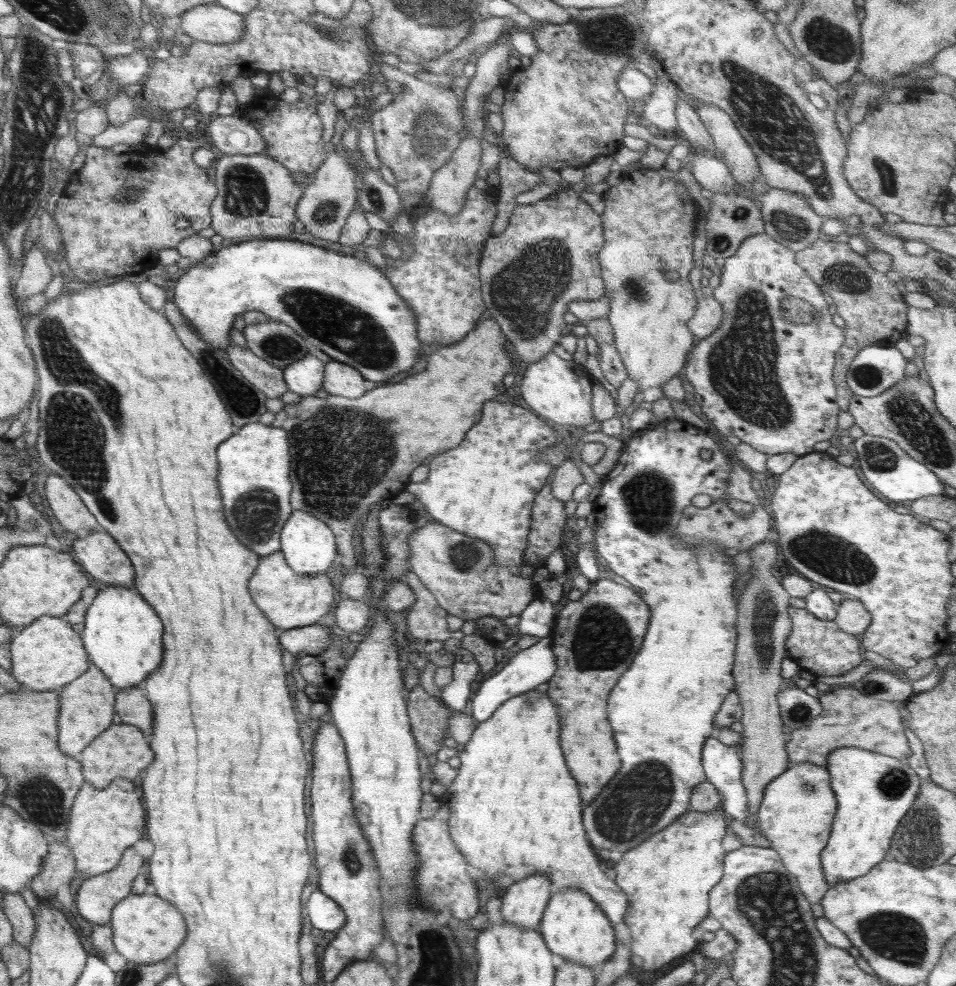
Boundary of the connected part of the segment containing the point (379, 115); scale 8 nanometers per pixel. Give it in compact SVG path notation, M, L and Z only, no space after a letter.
M377 52L374 62L374 72L380 79L396 80L403 86L388 106L372 114L371 129L379 162L392 170L398 182L394 188L398 191L403 208L410 213L416 206L423 205L433 174L447 164L462 140L458 133L465 129L461 101L453 96L451 88L424 83L413 74L388 66Z

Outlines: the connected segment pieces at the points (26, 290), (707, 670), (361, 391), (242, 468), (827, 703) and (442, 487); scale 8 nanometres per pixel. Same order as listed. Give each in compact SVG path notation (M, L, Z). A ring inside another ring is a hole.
M38 245L24 255L15 286L17 300L24 302L35 294L42 294L46 289L53 277L46 258L46 251Z
M680 420L657 423L653 429L636 433L627 442L623 443L620 458L614 466L614 470L603 477L604 486L601 488L600 496L592 502L592 513L596 522L595 542L600 558L606 560L612 573L618 574L630 582L634 591L639 593L640 598L650 608L650 624L648 624L642 650L636 654L630 670L626 670L621 675L607 698L607 717L610 724L612 724L614 740L616 740L616 746L618 746L618 754L622 758L622 768L604 786L604 790L583 808L582 820L587 833L587 839L597 851L606 848L611 851L617 850L618 852L625 853L627 850L642 844L644 840L650 838L654 833L660 832L660 830L672 824L676 817L690 810L689 800L693 788L697 784L706 781L701 757L704 743L711 737L711 732L715 728L714 719L718 709L728 694L735 690L736 684L734 683L732 670L738 636L735 624L739 608L737 607L736 592L734 592L733 588L736 586L736 582L738 582L739 574L732 564L732 557L726 555L722 547L710 541L694 546L676 538L676 529L678 529L678 522L682 518L682 513L687 506L691 505L692 498L696 494L708 494L713 500L718 500L723 498L725 492L727 492L726 480L729 480L729 474L731 474L730 464L728 464L728 458L720 450L721 448L714 440L714 436L696 426L691 426Z
M335 360L325 364L323 390L330 395L359 398L380 384L366 380L358 370Z
M252 422L236 432L224 446L220 446L220 486L224 486L224 510L228 510L228 522L232 522L232 530L236 530L236 538L253 550L260 557L280 551L280 534L286 520L291 515L290 497L290 443L286 432L280 428L264 426L260 422Z
M846 685L833 687L829 692L820 694L819 701L822 712L808 726L793 730L788 736L786 752L790 764L809 762L824 767L831 752L847 746L900 760L908 760L912 754L904 733L904 718L895 702L861 695L853 686Z
M486 402L482 406L482 416L466 438L452 450L438 454L430 462L428 477L420 483L409 482L406 491L416 496L434 522L448 526L468 538L478 538L493 546L493 559L497 565L515 567L521 565L531 522L533 500L537 492L552 476L552 464L536 460L536 455L547 446L556 445L556 436L548 421L538 418L536 412L512 402Z

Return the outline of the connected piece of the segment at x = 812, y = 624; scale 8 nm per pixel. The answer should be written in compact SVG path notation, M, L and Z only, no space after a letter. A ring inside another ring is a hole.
M789 607L788 614L792 619L793 625L786 639L785 645L790 655L788 661L796 662L800 665L800 670L810 670L815 676L836 677L847 674L851 669L856 668L864 660L860 657L862 652L860 637L844 632L834 621L820 620L805 608Z

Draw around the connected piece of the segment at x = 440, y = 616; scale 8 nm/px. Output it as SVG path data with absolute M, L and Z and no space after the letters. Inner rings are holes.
M411 570L403 577L416 597L415 603L406 610L407 632L425 642L449 639L452 636L446 621L449 612L438 604L435 596Z

